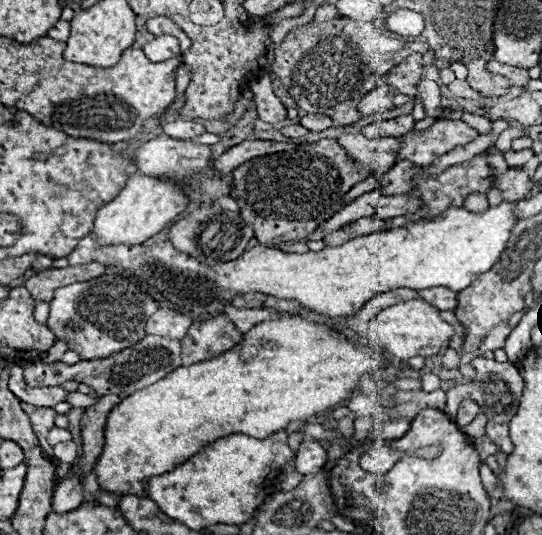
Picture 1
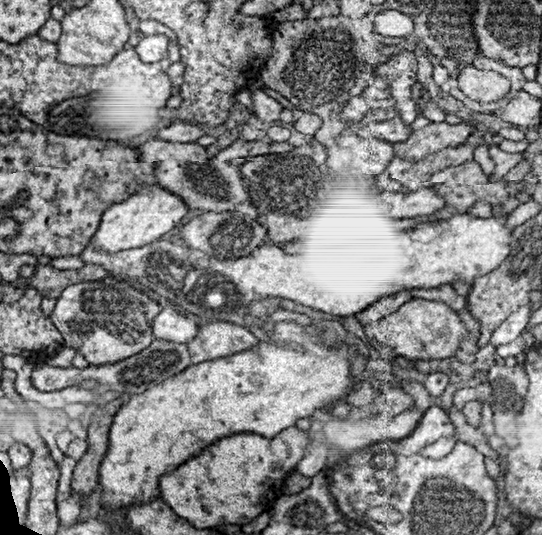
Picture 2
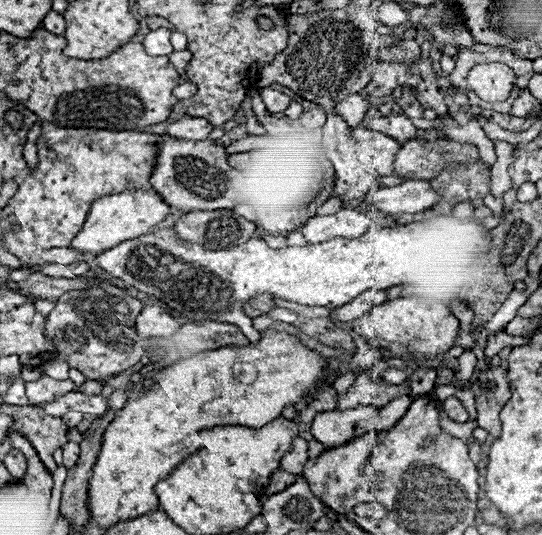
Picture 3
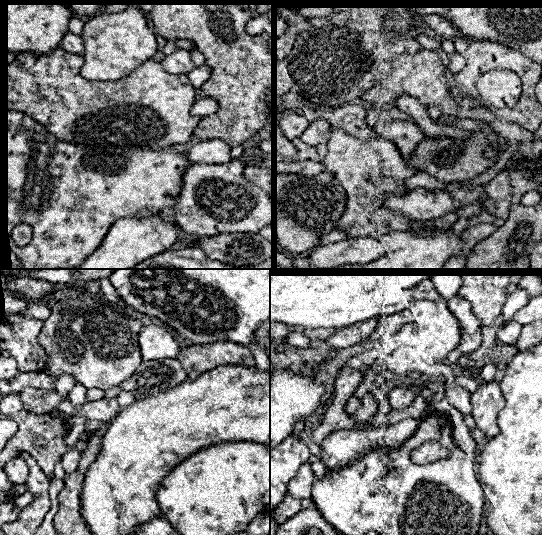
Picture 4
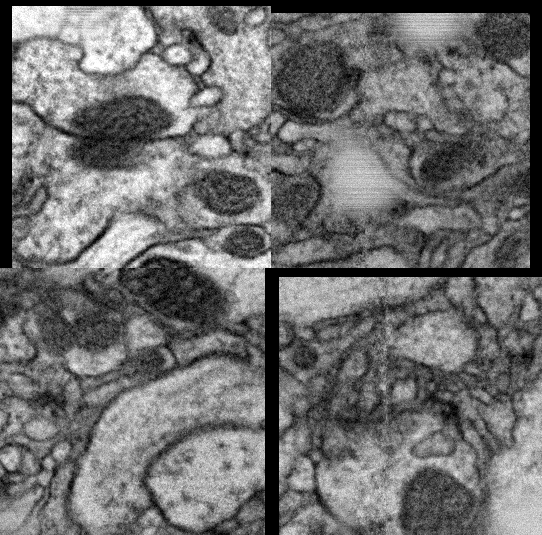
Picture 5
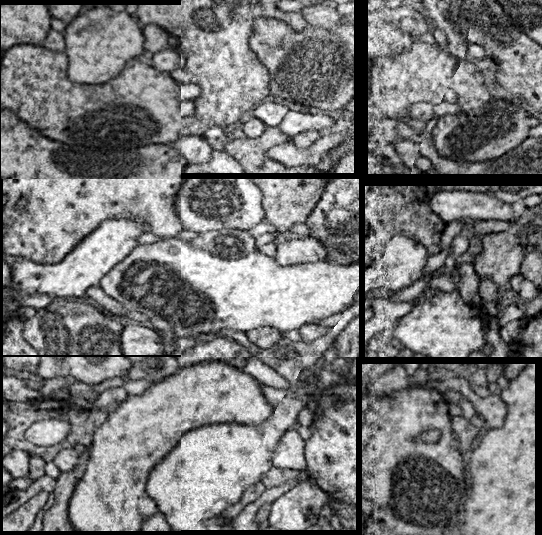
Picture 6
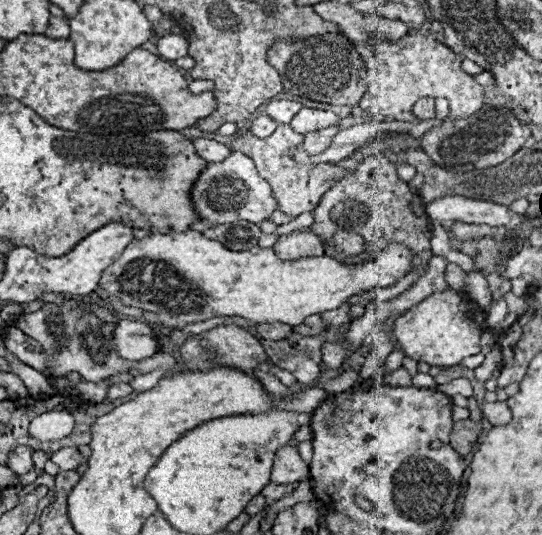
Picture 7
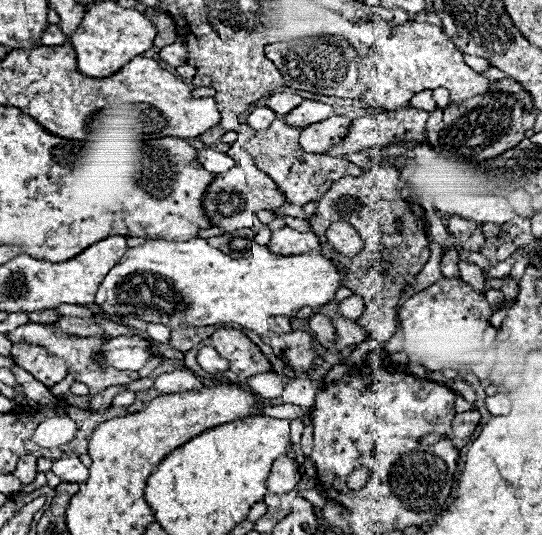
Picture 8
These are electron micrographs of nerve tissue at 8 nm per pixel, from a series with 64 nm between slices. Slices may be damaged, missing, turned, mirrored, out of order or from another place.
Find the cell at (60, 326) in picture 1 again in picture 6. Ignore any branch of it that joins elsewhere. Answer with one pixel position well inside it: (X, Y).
(76, 340)

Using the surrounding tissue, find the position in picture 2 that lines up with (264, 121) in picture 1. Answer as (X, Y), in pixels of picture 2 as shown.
(255, 122)

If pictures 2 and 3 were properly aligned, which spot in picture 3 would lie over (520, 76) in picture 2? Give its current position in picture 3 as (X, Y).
(525, 68)

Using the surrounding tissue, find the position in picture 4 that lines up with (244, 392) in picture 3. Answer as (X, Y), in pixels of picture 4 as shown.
(251, 411)

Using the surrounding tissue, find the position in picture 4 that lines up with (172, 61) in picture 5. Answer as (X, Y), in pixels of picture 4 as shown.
(173, 70)

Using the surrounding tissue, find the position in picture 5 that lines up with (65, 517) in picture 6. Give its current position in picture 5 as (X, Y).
(61, 511)

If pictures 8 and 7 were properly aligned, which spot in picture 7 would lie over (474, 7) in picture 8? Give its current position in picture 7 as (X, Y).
(475, 15)

